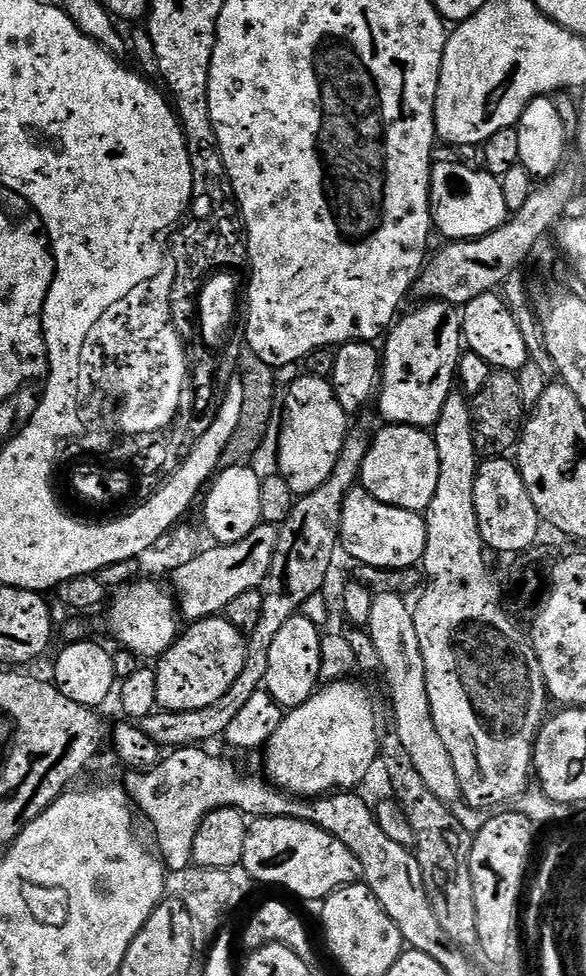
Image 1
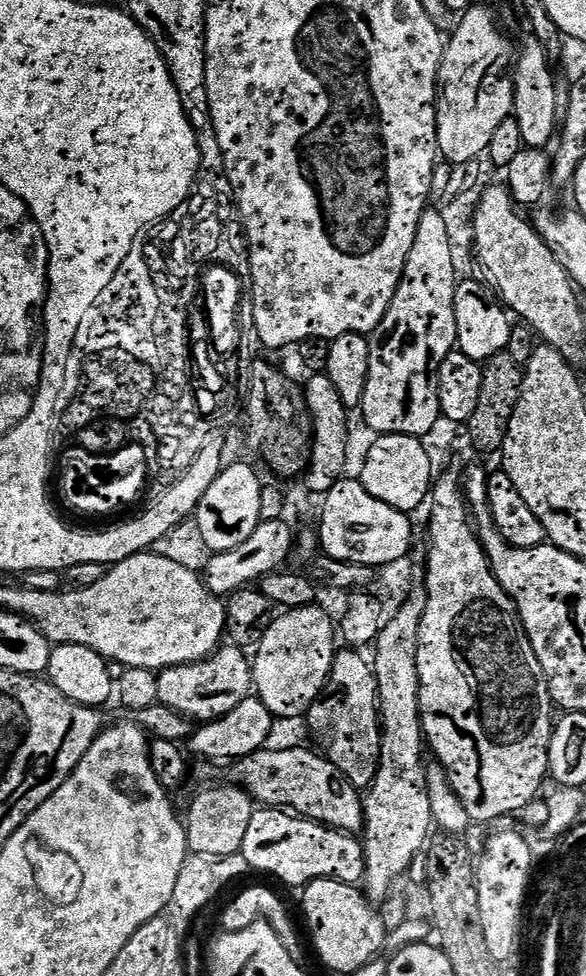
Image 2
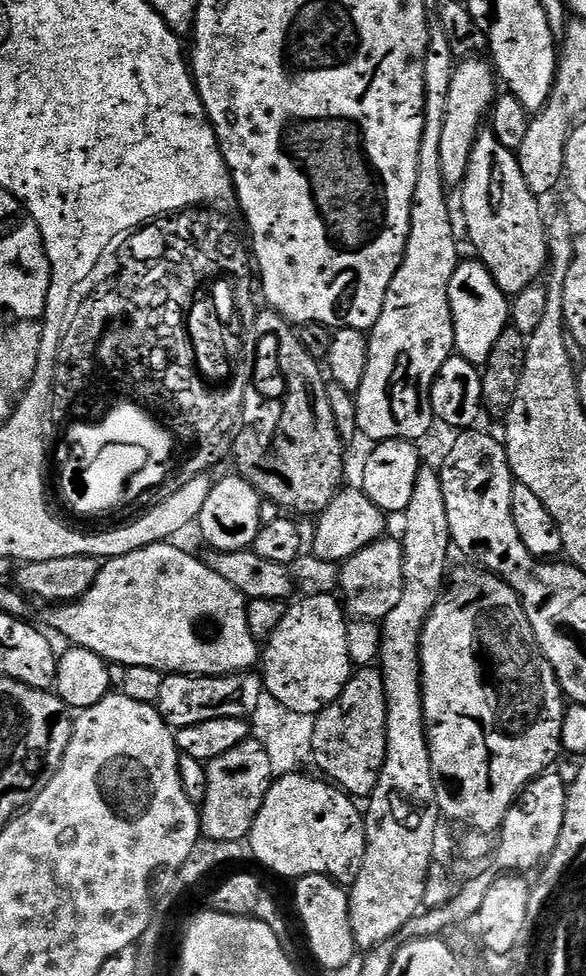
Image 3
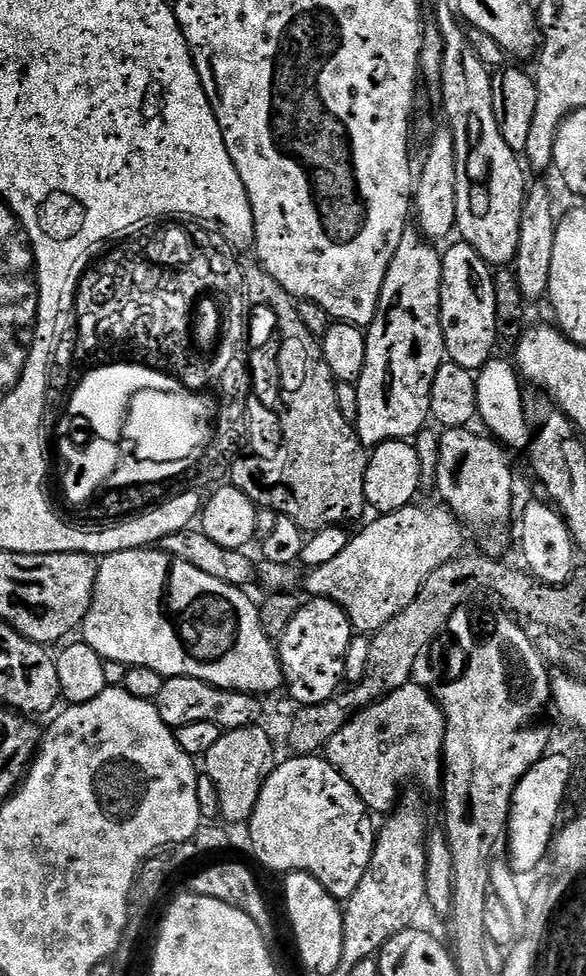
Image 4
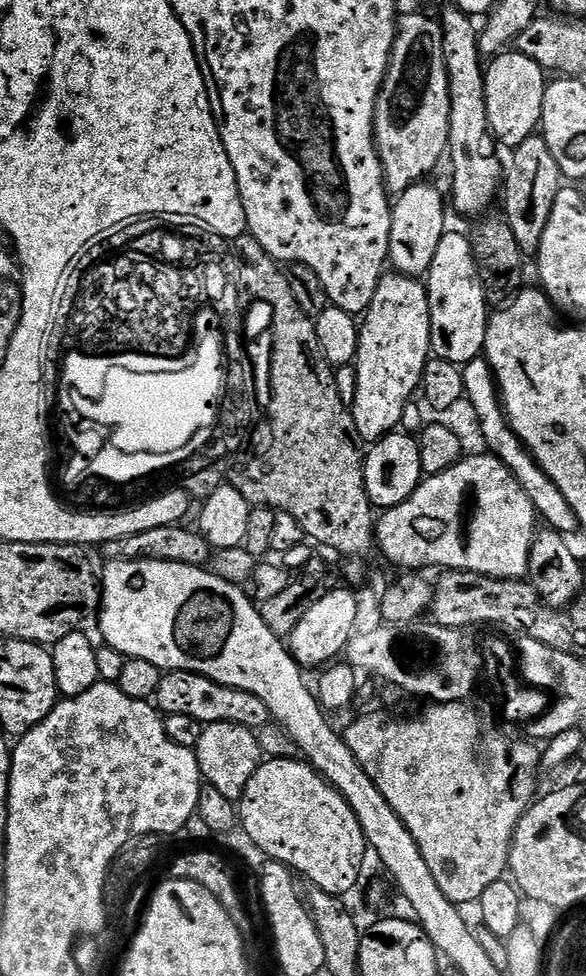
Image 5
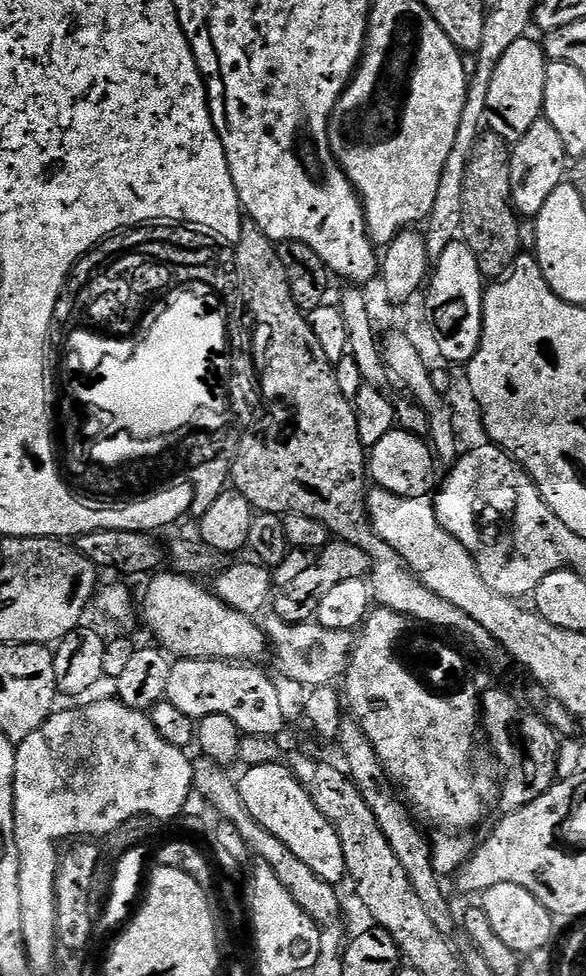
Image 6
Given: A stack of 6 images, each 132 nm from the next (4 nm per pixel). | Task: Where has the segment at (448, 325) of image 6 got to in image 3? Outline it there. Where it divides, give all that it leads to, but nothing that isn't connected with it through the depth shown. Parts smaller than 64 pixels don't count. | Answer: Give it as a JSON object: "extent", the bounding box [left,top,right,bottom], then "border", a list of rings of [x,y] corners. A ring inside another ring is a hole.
{"extent":[448,259,510,366],"border":[[[461,259],[457,263],[448,287],[448,301],[452,311],[452,325],[456,339],[455,351],[464,359],[477,366],[487,364],[498,334],[510,324],[510,300],[494,282],[490,270],[479,259]]]}

